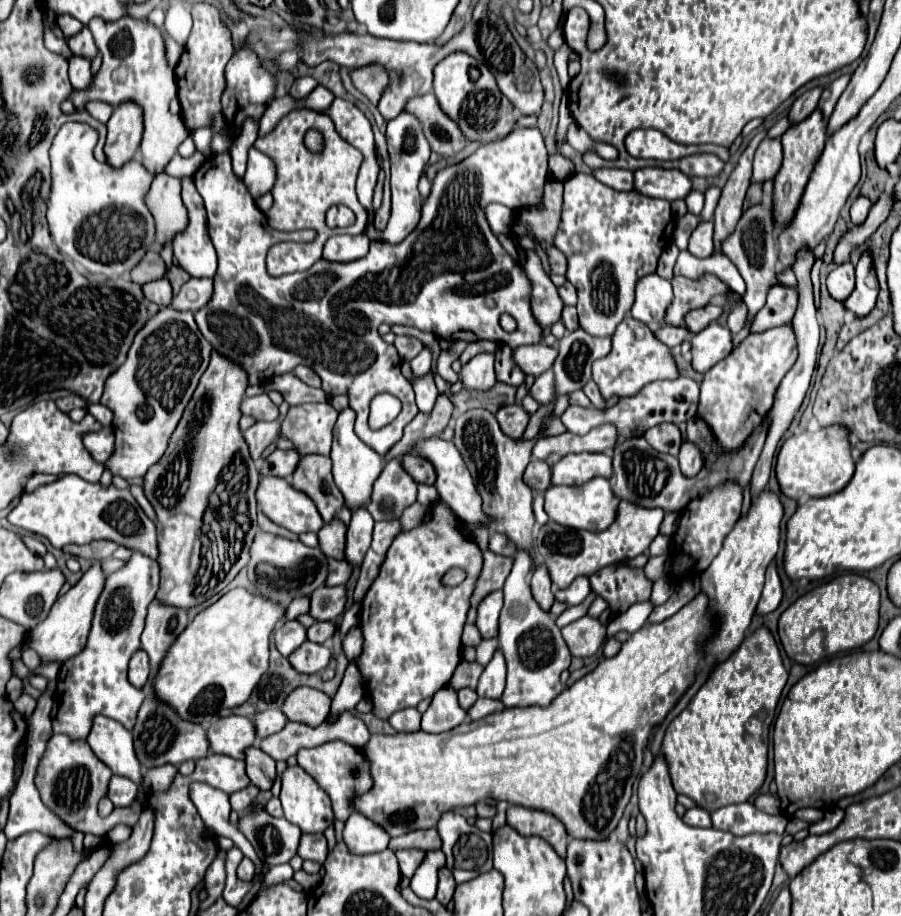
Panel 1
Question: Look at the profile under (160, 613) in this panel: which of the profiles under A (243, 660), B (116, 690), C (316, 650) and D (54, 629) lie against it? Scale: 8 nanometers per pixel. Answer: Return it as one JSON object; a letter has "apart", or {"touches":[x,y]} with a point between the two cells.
{"A":{"touches":[169,649]},"B":{"touches":[144,623]},"C":"apart","D":"apart"}

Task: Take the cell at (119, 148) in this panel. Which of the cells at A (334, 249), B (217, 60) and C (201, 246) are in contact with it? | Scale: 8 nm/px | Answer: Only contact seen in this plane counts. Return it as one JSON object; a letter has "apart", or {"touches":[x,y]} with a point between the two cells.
{"A":"apart","B":"apart","C":"apart"}

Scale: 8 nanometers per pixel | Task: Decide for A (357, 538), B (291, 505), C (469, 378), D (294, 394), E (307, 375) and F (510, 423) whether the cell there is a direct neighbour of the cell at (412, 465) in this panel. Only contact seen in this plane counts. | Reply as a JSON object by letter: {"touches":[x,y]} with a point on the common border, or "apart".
{"A":"apart","B":"apart","C":"apart","D":"apart","E":"apart","F":"apart"}

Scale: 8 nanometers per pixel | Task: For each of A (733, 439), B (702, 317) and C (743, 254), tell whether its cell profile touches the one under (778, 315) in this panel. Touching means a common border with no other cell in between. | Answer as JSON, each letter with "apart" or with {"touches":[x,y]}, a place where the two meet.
{"A":{"touches":[770,327]},"B":"apart","C":{"touches":[763,306]}}

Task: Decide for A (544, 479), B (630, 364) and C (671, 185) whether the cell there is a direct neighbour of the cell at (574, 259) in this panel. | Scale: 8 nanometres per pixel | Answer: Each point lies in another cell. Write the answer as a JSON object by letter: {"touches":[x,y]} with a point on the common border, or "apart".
{"A":"apart","B":{"touches":[619,323]},"C":{"touches":[652,197]}}

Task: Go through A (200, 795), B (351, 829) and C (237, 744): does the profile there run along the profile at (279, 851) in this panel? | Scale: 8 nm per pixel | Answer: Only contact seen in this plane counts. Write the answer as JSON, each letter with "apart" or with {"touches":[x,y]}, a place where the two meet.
{"A":{"touches":[244,836]},"B":"apart","C":"apart"}

